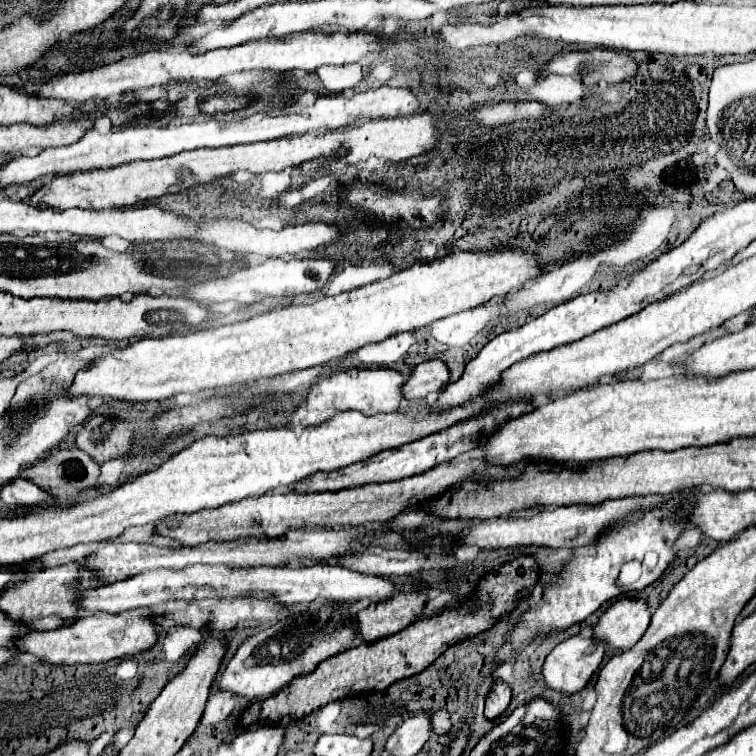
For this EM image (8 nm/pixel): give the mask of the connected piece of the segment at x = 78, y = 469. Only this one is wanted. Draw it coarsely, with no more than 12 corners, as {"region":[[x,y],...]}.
{"region":[[55,449],[21,477],[75,497],[97,485],[99,465],[79,449]]}

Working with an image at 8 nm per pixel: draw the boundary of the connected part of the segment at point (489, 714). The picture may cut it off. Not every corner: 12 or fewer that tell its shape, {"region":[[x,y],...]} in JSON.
{"region":[[497,679],[485,699],[485,717],[495,721],[511,701],[511,689]]}

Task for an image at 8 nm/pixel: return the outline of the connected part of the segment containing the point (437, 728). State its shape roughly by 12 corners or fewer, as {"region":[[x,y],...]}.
{"region":[[431,711],[431,729],[443,735],[451,729],[449,713]]}

